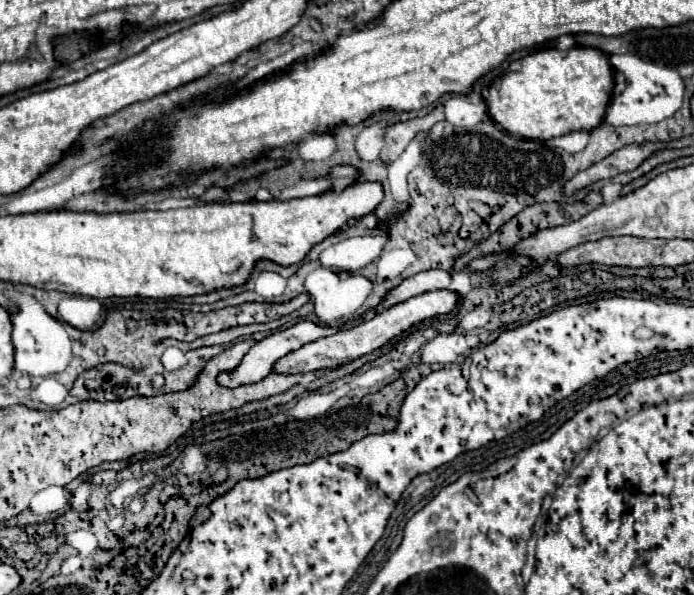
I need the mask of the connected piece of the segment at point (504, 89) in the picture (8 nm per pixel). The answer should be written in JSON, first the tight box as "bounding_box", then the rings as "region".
{"bounding_box":[487,47,615,139],"region":[[[547,47],[543,51],[531,53],[519,61],[513,61],[503,75],[503,79],[495,79],[487,93],[489,113],[495,123],[505,127],[511,133],[523,135],[527,139],[553,139],[573,131],[593,131],[603,123],[605,111],[611,101],[615,81],[613,67],[609,63],[609,55],[593,49],[593,47],[575,47],[569,51],[559,51],[555,47]]]}

